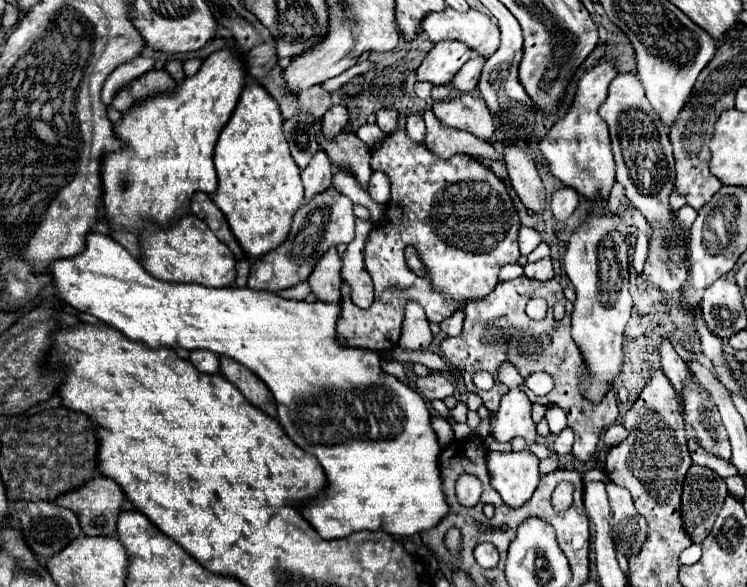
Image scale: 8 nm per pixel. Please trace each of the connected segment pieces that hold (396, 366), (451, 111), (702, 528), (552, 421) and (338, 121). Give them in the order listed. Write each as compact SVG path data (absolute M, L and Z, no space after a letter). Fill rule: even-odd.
M391 360L391 362L381 362L381 368L383 368L387 374L393 374L395 378L405 380L405 368L403 368L399 362L395 362L395 360Z
M461 94L455 100L443 100L433 104L435 116L453 128L469 130L477 138L491 138L495 132L495 124L487 104L479 96Z
M691 464L687 480L683 486L683 524L695 544L701 544L711 532L715 516L719 514L719 504L723 508L725 498L729 496L727 484L721 476L705 466Z
M549 406L545 418L547 418L547 424L549 424L549 432L551 434L559 434L567 426L565 412L559 406Z
M343 104L331 106L329 112L323 116L323 124L321 124L323 136L327 136L327 140L333 140L339 132L343 132L347 120L349 120L349 112Z

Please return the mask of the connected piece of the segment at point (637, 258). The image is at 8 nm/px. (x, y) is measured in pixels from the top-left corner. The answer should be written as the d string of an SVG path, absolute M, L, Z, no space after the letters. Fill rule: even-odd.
M638 233L637 241L635 244L635 252L633 252L633 268L635 268L637 272L641 272L641 270L643 270L643 264L645 264L648 251L649 251L648 237L643 233Z

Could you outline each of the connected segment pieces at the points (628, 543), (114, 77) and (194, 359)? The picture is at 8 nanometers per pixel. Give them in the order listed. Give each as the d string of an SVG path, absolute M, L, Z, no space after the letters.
M607 484L609 504L613 512L611 530L613 534L621 534L621 552L637 554L647 538L647 522L637 514L631 494L615 484Z
M141 56L141 58L135 58L135 60L131 60L131 62L125 62L125 64L117 66L117 68L107 76L107 80L105 80L105 84L103 84L103 90L101 90L101 100L103 100L103 104L109 106L111 100L113 100L115 90L127 86L131 80L135 80L137 76L141 76L141 72L149 72L149 70L153 68L153 64L155 64L155 60Z
M191 352L189 360L199 372L205 372L205 374L219 372L219 358L213 352Z

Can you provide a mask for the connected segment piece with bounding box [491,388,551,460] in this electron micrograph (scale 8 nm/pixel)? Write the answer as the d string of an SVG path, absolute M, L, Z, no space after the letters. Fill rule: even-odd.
M519 388L509 390L509 394L503 396L491 424L491 436L497 442L511 442L515 437L525 438L529 450L539 460L551 455L545 445L536 442L535 424L531 420L531 402Z

